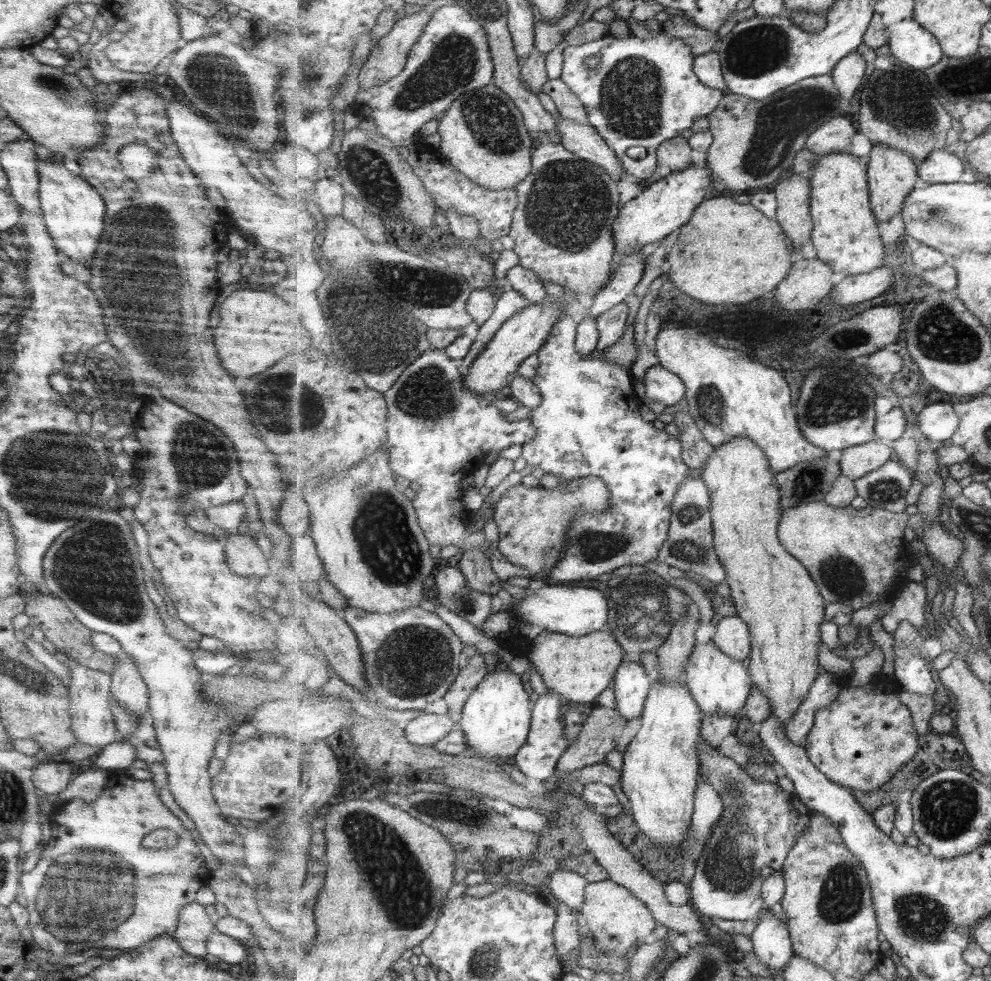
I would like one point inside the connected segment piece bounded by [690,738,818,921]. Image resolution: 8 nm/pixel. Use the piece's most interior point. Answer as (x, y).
(764, 821)

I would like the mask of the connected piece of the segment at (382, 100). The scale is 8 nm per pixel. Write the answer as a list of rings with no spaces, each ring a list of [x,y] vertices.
[[[440,6],[427,28],[411,48],[405,70],[389,82],[361,88],[351,110],[373,116],[385,138],[402,144],[415,144],[413,136],[429,120],[438,120],[462,94],[492,84],[495,77],[488,31],[464,6]]]

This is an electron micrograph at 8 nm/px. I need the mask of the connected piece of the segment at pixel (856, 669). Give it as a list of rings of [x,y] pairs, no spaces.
[[[874,643],[873,650],[868,652],[867,656],[849,658],[843,648],[837,648],[837,650],[833,650],[833,653],[837,657],[849,659],[851,662],[853,674],[850,679],[850,687],[853,688],[865,686],[874,675],[878,675],[883,663],[883,654],[877,643]]]

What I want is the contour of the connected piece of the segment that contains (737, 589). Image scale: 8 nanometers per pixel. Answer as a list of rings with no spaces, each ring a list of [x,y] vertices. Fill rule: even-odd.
[[[733,438],[733,441],[726,442],[724,445],[717,447],[715,454],[711,454],[711,458],[707,460],[707,464],[705,464],[702,479],[707,483],[711,491],[710,515],[712,516],[712,524],[714,527],[714,547],[720,561],[726,568],[726,582],[731,588],[731,597],[738,608],[738,615],[749,624],[752,631],[752,654],[750,655],[751,659],[748,670],[752,676],[755,687],[749,695],[748,704],[744,706],[741,719],[749,719],[758,727],[773,714],[774,717],[779,718],[785,730],[786,722],[792,720],[797,709],[800,708],[803,701],[808,697],[813,683],[816,682],[816,678],[821,676],[821,671],[817,671],[817,668],[821,667],[819,666],[817,652],[819,652],[819,644],[822,642],[821,625],[826,619],[826,606],[828,602],[825,600],[824,595],[821,594],[820,586],[816,583],[816,579],[812,577],[808,567],[806,567],[800,559],[795,558],[795,556],[785,548],[785,545],[781,543],[780,536],[778,535],[780,520],[784,513],[784,506],[781,502],[781,489],[777,484],[776,474],[773,474],[773,468],[771,464],[769,464],[765,452],[761,450],[761,447],[755,441],[749,440],[749,438]]]

